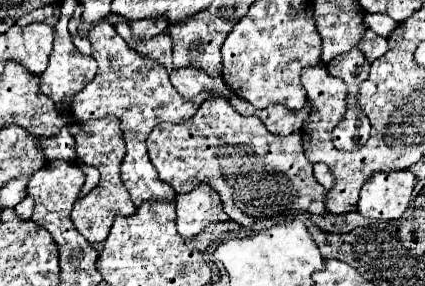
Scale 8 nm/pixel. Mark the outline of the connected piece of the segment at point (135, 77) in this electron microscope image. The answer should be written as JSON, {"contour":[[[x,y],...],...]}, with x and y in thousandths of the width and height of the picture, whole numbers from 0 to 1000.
{"contour":[[[254,70],[231,77],[212,105],[207,140],[216,154],[216,203],[231,217],[231,252],[221,280],[207,287],[198,315],[188,315],[174,336],[169,392],[188,420],[231,413],[249,399],[268,399],[273,413],[282,413],[292,490],[296,490],[296,545],[282,580],[282,601],[287,601],[282,622],[296,664],[306,671],[315,720],[334,720],[339,706],[358,706],[358,699],[381,699],[381,706],[409,699],[414,671],[372,622],[362,580],[348,559],[344,483],[358,462],[358,448],[376,427],[433,427],[438,413],[452,413],[456,385],[466,385],[466,371],[480,350],[489,350],[494,329],[466,329],[466,343],[452,343],[452,350],[428,343],[400,294],[395,252],[386,245],[386,231],[311,175]]]}

